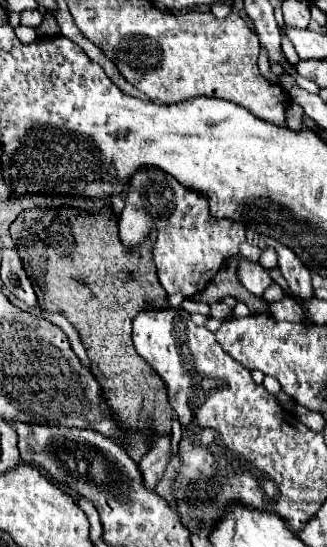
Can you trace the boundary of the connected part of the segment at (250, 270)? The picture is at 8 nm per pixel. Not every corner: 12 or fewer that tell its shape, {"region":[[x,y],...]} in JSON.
{"region":[[241,259],[243,285],[257,297],[271,285],[269,273]]}

